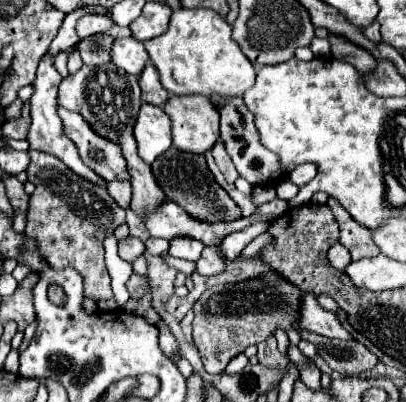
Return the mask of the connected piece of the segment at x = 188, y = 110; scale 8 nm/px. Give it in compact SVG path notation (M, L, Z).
M171 96L163 110L171 118L173 146L205 154L219 140L219 112L203 96Z

